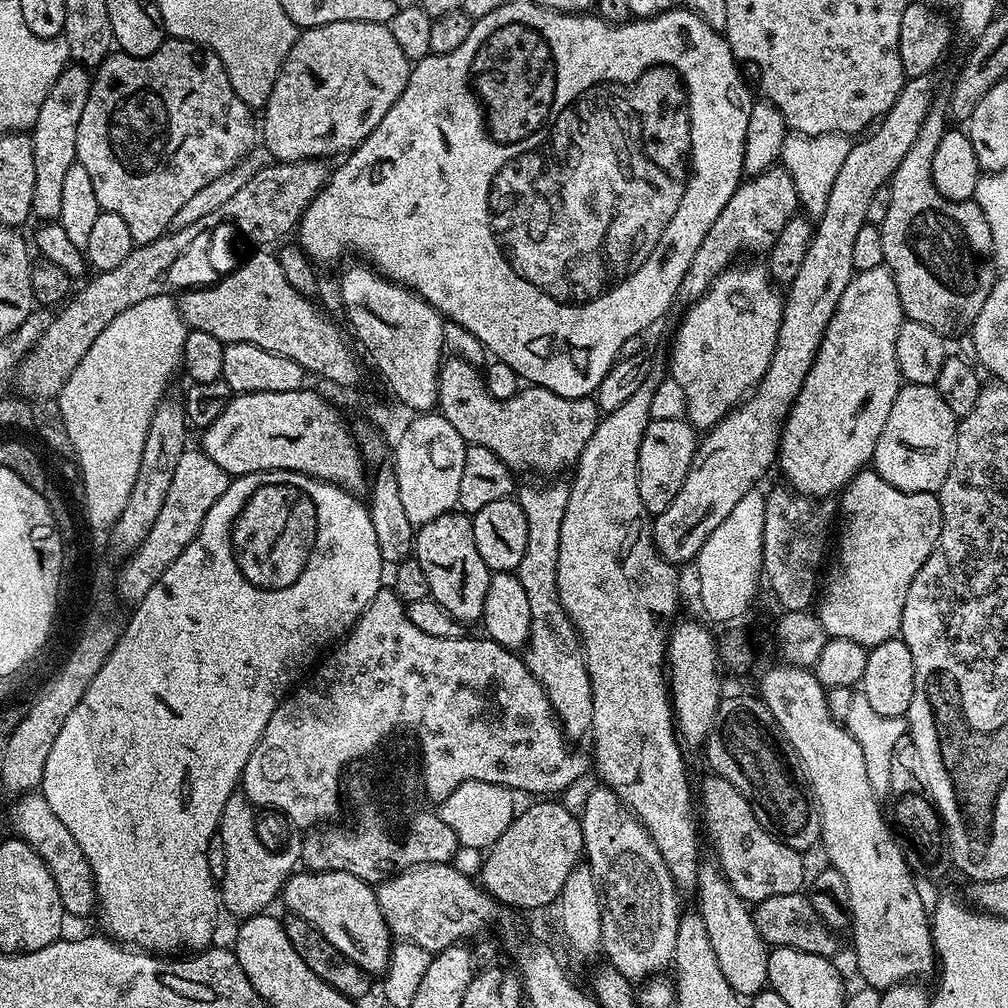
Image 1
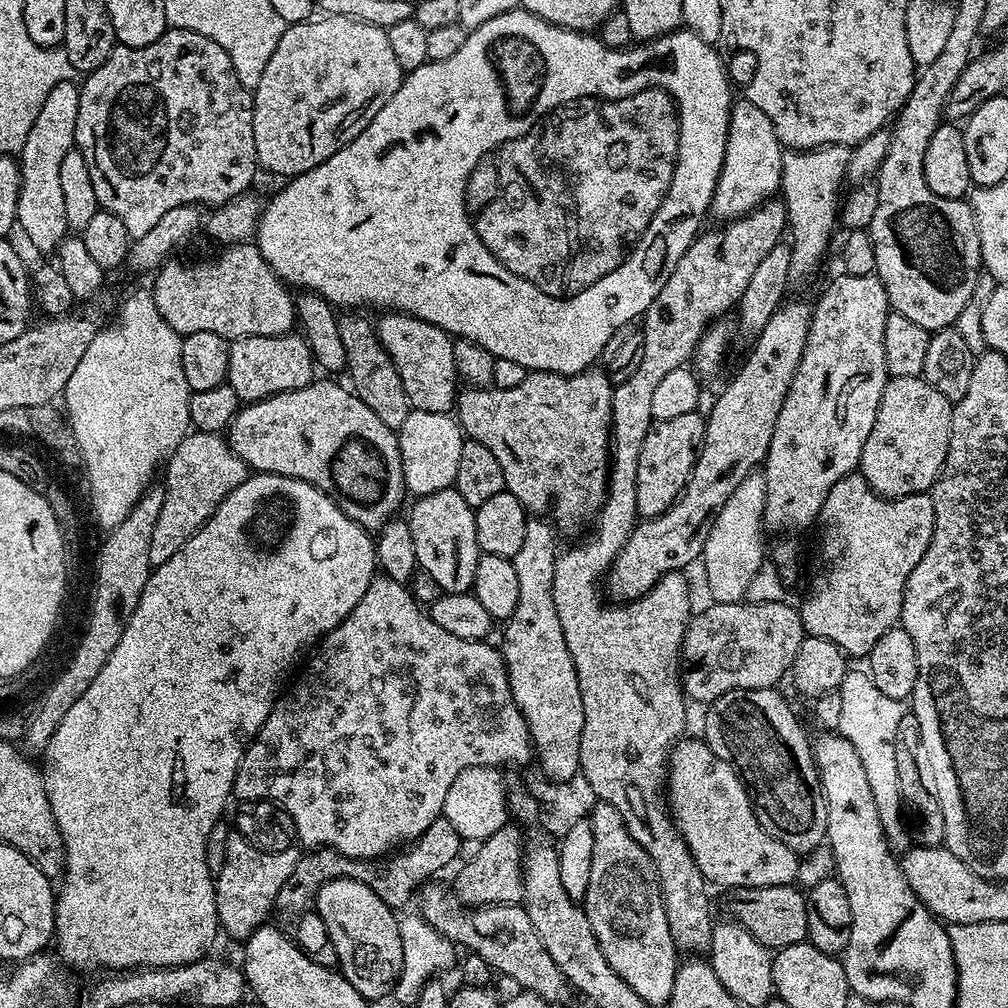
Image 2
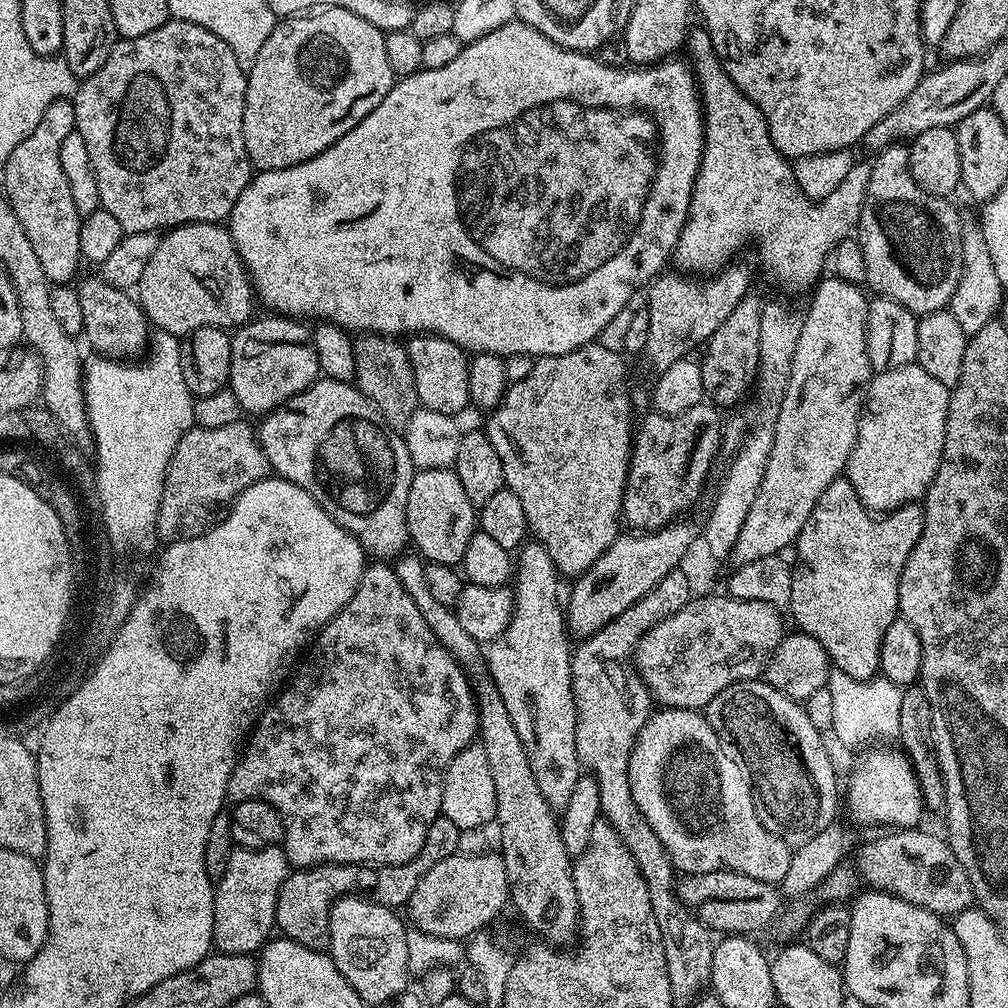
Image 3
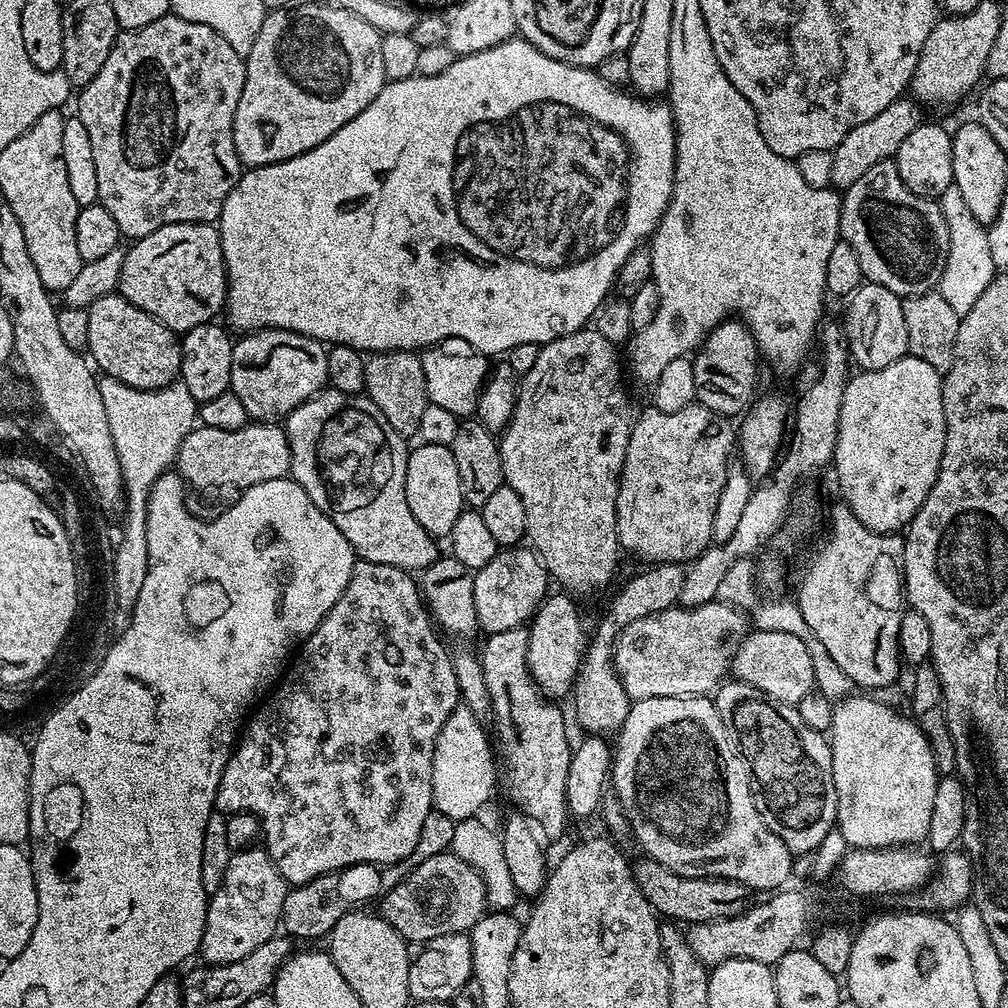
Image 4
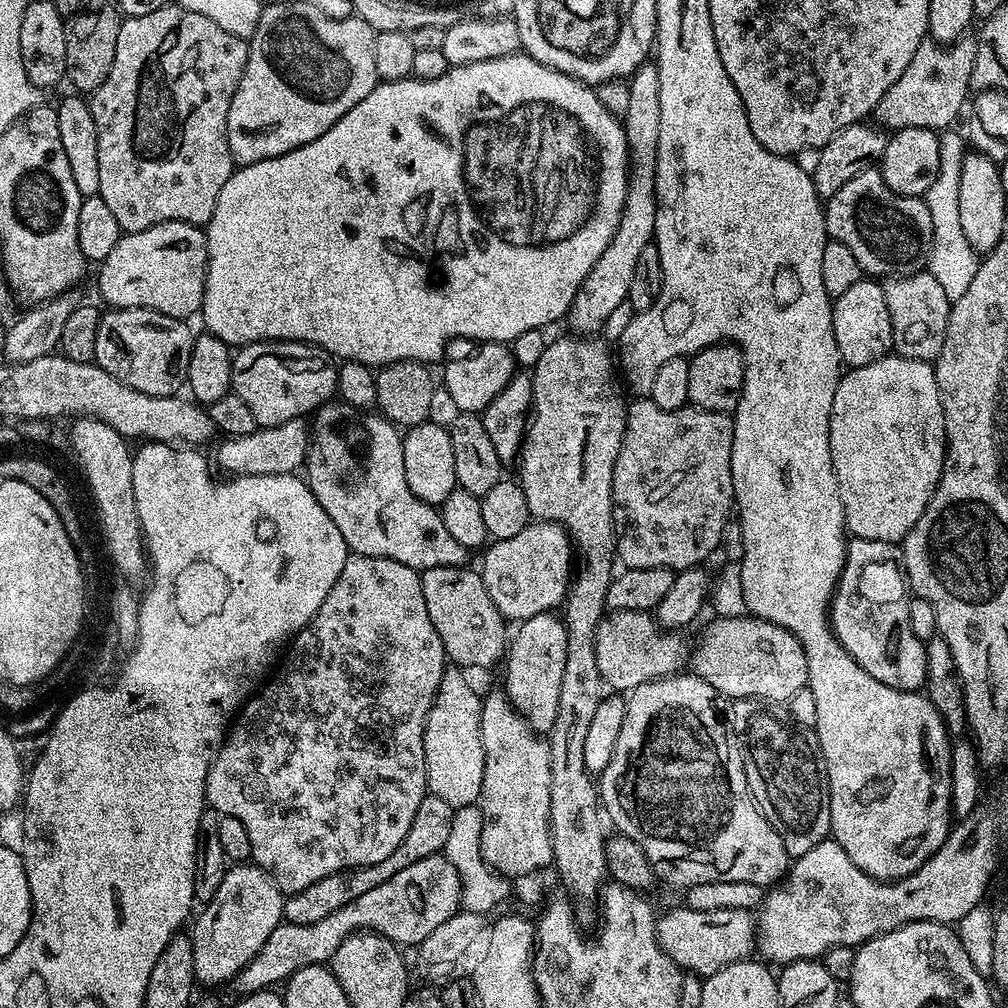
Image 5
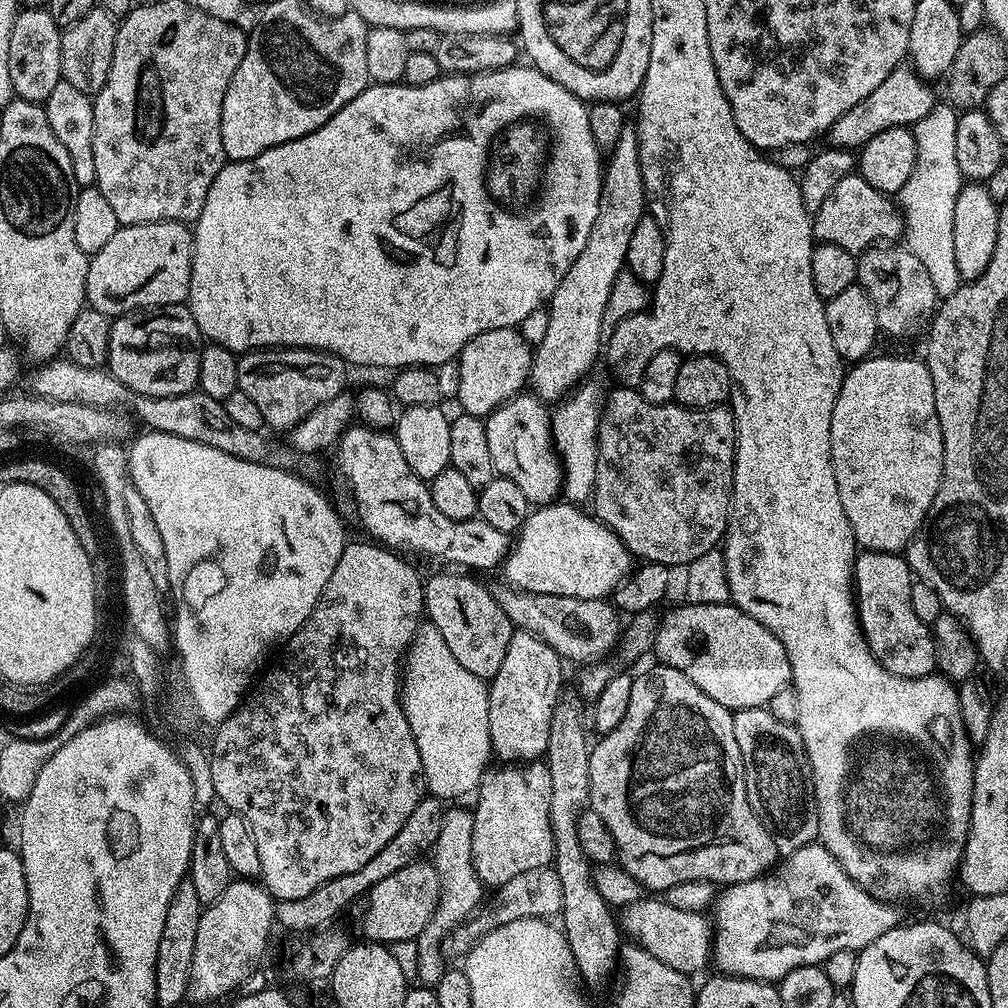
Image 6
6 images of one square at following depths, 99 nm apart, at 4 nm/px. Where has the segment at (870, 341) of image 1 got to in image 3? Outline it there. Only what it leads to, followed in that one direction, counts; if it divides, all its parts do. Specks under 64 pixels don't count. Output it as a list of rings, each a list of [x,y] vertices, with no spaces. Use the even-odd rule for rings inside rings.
[[[832,274],[829,275],[829,280],[821,279],[811,293],[813,296],[808,304],[808,312],[806,308],[802,316],[798,346],[794,346],[790,386],[786,386],[782,406],[778,410],[778,422],[774,426],[774,446],[766,462],[766,474],[762,474],[762,486],[758,486],[758,494],[746,513],[746,522],[742,522],[738,542],[734,542],[734,550],[728,560],[733,569],[758,562],[758,558],[779,556],[785,551],[783,548],[791,549],[822,492],[835,479],[840,478],[848,467],[864,407],[864,394],[874,375],[870,358],[866,354],[869,297],[864,296],[863,291],[865,289],[861,285],[840,280]]]

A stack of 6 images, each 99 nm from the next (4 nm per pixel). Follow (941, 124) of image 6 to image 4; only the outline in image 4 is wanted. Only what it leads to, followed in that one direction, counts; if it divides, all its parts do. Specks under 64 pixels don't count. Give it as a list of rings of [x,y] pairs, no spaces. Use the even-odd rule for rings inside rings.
[[[955,185],[948,187],[939,197],[938,203],[950,230],[951,248],[947,252],[946,266],[936,288],[953,307],[954,312],[964,316],[969,312],[970,306],[978,302],[982,290],[986,290],[986,286],[990,286],[990,282],[998,275],[998,269],[994,257],[990,255],[988,228],[974,218],[963,197],[960,196],[960,190]]]

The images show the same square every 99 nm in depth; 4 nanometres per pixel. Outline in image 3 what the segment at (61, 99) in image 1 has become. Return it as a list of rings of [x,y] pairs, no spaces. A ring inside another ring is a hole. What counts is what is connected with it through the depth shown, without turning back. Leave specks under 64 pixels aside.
[[[72,100],[50,102],[42,114],[38,126],[30,130],[30,138],[26,138],[10,154],[6,166],[2,170],[4,176],[4,192],[8,205],[14,210],[18,222],[22,222],[22,230],[26,230],[30,242],[34,246],[34,254],[38,254],[38,262],[42,262],[42,270],[46,270],[49,284],[67,284],[72,275],[82,265],[80,255],[80,222],[78,210],[74,210],[74,198],[70,195],[70,185],[66,182],[66,174],[62,174],[62,161],[58,158],[58,150],[62,150],[62,141],[76,131],[76,115]]]

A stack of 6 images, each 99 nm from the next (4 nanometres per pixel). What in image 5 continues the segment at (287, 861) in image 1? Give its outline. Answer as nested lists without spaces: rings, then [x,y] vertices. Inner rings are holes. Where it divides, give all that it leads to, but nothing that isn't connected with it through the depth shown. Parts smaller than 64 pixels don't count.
[[[233,863],[214,896],[200,908],[200,917],[198,912],[190,924],[195,983],[202,986],[227,985],[231,982],[262,949],[274,928],[284,920],[285,899],[285,893],[257,864]]]

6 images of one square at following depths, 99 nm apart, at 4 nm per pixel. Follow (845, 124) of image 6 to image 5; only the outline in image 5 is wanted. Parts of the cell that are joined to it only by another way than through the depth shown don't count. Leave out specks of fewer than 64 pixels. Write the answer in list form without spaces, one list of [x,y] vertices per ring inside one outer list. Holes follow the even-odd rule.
[[[961,37],[950,47],[933,40],[921,43],[900,79],[890,86],[878,102],[872,113],[873,121],[894,132],[906,127],[920,127],[936,132],[951,127],[962,106],[965,107],[970,92],[970,71],[973,69],[978,44],[975,39],[972,41],[969,38]]]

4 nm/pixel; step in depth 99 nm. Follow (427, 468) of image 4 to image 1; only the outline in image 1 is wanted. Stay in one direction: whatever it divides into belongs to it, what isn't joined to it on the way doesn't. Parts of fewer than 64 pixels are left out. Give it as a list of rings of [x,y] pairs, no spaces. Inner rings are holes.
[[[453,510],[419,525],[415,529],[414,558],[426,573],[426,582],[430,582],[428,595],[431,599],[438,601],[465,626],[471,625],[471,620],[476,622],[481,619],[493,573],[488,571],[486,562],[482,562],[478,546],[474,546],[471,515]]]

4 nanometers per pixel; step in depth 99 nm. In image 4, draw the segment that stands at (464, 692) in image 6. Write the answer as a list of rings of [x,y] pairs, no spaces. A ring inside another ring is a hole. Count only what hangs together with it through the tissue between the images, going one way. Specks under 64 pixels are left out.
[[[461,706],[446,718],[446,726],[442,726],[436,739],[432,763],[432,806],[451,820],[470,819],[483,813],[484,803],[491,798],[496,784],[498,788],[498,760],[494,755],[493,741],[489,733],[488,736],[484,733],[484,727],[470,709]]]

